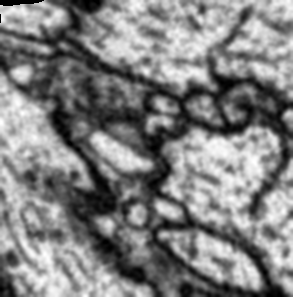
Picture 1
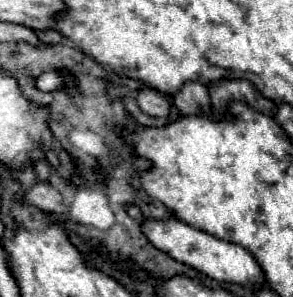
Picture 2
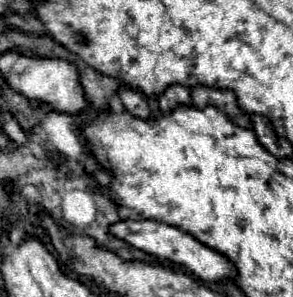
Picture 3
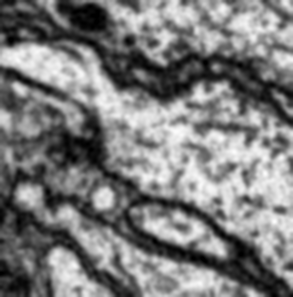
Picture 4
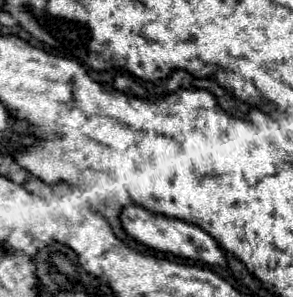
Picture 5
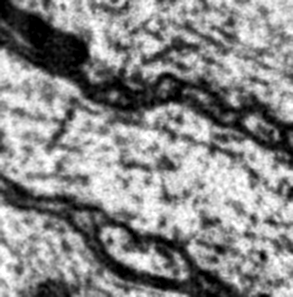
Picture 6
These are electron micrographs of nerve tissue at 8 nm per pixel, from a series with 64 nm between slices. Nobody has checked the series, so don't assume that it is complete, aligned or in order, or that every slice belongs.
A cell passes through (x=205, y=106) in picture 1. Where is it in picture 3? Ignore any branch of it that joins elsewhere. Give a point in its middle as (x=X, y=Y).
(x=175, y=96)

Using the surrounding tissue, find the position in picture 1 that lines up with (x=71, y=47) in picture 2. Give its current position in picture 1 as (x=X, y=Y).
(x=69, y=49)

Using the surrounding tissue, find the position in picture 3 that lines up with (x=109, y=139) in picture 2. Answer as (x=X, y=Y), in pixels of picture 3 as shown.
(x=95, y=144)

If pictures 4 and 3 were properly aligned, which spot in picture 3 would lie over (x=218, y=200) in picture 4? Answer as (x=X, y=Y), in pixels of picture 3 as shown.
(x=197, y=217)

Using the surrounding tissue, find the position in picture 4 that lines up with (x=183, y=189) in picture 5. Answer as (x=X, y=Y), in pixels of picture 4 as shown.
(x=188, y=175)

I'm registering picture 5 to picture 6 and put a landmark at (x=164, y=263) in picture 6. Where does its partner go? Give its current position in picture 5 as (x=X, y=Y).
(x=188, y=244)

